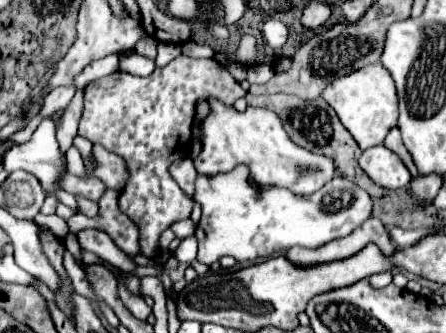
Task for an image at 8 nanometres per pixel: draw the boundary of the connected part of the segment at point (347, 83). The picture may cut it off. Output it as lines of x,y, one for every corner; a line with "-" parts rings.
367,65
343,79
335,79
323,91
323,99
335,109
341,123
351,131
361,149
381,145
387,133
397,127
397,91
391,73
381,65

